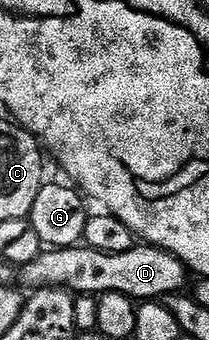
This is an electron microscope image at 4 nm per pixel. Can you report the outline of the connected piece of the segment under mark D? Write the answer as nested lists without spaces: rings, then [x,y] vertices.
[[[87,245],[53,247],[41,250],[34,261],[19,268],[19,286],[24,289],[62,287],[76,295],[101,296],[106,293],[122,293],[137,301],[160,301],[166,295],[185,290],[190,278],[188,267],[169,251],[151,245],[137,245],[126,253],[102,253]]]

